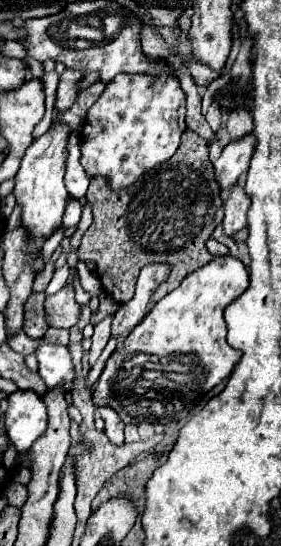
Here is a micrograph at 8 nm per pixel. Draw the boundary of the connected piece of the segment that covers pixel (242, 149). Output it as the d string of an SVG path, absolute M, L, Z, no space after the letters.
M245 134L243 138L223 146L221 156L213 162L217 182L221 184L223 190L229 190L245 176L245 172L249 170L249 160L253 150L255 150L253 134Z

